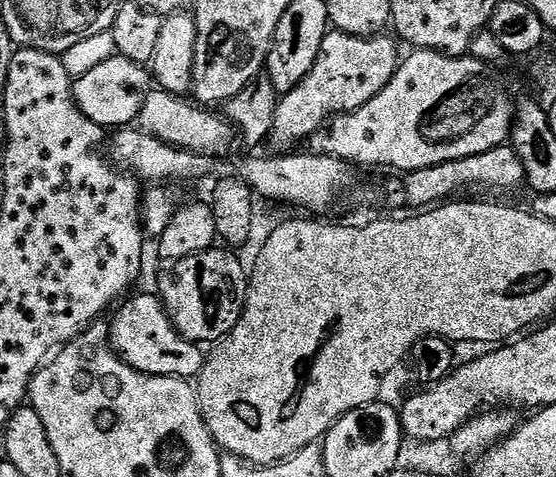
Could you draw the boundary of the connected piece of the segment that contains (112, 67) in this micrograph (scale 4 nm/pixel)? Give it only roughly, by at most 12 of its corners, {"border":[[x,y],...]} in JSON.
{"border":[[115,56],[71,85],[76,112],[133,123],[151,88],[144,65]]}

